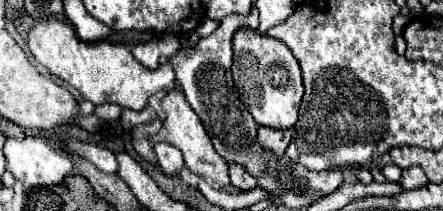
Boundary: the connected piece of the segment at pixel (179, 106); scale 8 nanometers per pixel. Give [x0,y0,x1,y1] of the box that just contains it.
[162,90,230,186]

